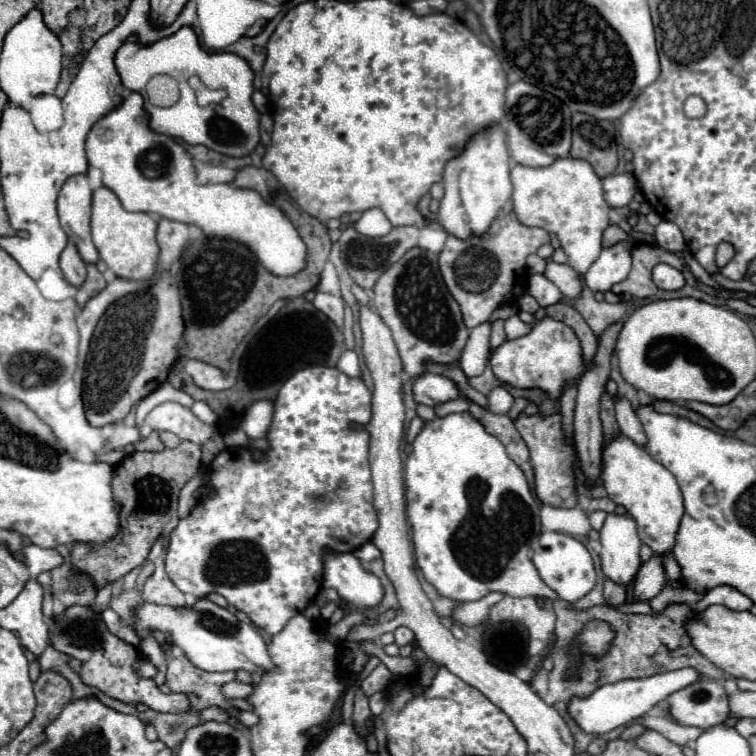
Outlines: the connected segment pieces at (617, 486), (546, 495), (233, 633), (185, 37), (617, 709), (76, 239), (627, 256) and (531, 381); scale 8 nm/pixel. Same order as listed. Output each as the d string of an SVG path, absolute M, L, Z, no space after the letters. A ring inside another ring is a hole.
M623 433L615 435L603 447L601 463L603 463L603 471L601 471L603 487L609 499L625 507L627 515L635 519L639 539L659 555L669 553L675 543L679 521L685 513L677 479L659 461L655 461L643 445L637 445Z
M519 415L515 421L517 431L521 433L523 441L529 447L531 453L531 463L535 471L535 493L541 497L539 501L551 507L563 507L571 509L577 505L577 491L575 491L575 475L573 475L573 463L575 463L575 453L571 445L565 445L563 433L561 433L561 415L533 415L525 417Z
M199 599L197 603L185 609L143 603L137 609L135 627L141 637L145 637L151 631L169 633L169 639L173 641L173 645L177 645L189 657L189 661L203 671L241 671L243 669L249 673L263 675L275 669L275 663L271 661L267 653L267 645L259 635L259 631L249 623L241 623L233 613L229 613L227 609L207 599Z
M181 27L177 33L169 35L169 37L163 37L151 45L143 45L137 41L137 35L131 35L121 47L119 51L115 53L115 67L117 67L117 73L121 77L121 83L129 89L129 91L137 91L145 97L145 85L147 81L157 75L157 73L165 73L173 79L179 81L179 89L181 89L181 97L175 105L171 107L157 107L157 105L151 105L145 101L145 111L149 113L149 129L155 131L155 133L163 133L163 135L169 135L169 137L177 137L177 139L183 139L185 143L191 143L191 145L205 145L217 153L223 153L223 155L231 155L231 157L243 157L243 155L249 155L257 143L259 143L259 113L257 109L253 107L253 101L251 101L251 93L253 93L253 71L249 67L249 63L245 63L243 57L235 55L235 53L225 53L225 51L205 51L199 43L199 37L197 33L191 29L191 27ZM191 75L199 75L201 81L211 87L211 89L227 89L227 97L219 103L219 105L209 105L209 107L199 107L197 101L195 101L195 91L189 87L187 79Z
M691 667L653 675L647 679L623 679L623 681L609 683L609 685L595 689L589 697L571 697L571 701L567 705L567 713L571 715L571 719L577 723L577 727L583 733L603 735L603 733L609 733L617 727L629 725L633 719L639 719L657 703L663 703L671 693L687 687L689 683L695 683L697 679L699 679L699 675Z
M73 175L65 181L57 199L59 221L67 237L75 243L85 263L99 259L97 249L91 241L89 219L91 219L91 187L87 175Z
M627 241L603 249L597 261L585 273L585 285L597 293L607 293L615 283L623 281L631 271L631 245Z
M521 311L519 317L525 323L531 323L533 329L527 335L519 339L507 339L497 349L493 349L489 365L501 383L517 389L543 389L551 399L559 399L567 387L579 385L579 379L587 371L583 363L581 341L577 333L563 321L551 317L535 321L535 317L525 311Z

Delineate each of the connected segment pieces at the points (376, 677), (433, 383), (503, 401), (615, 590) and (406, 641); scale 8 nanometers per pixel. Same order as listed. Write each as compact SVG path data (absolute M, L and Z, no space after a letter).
M377 665L363 681L361 681L361 689L365 691L367 697L371 697L373 693L379 693L387 687L387 667L385 665Z
M423 373L413 379L413 399L423 405L439 405L451 399L457 399L461 393L457 385L443 377L443 375L433 375L433 373Z
M497 387L493 389L489 395L489 407L487 409L509 409L513 405L513 397L507 393L505 387Z
M605 581L605 589L603 589L603 595L605 595L605 603L609 607L619 607L625 603L625 593L627 589L613 583L613 581Z
M397 627L395 629L395 643L399 647L405 647L405 645L413 645L415 637L413 637L413 631L409 631L407 627Z

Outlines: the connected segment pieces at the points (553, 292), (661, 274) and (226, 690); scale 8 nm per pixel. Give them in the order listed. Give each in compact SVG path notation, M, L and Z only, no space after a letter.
M529 275L527 281L527 293L537 299L541 307L549 307L557 301L561 301L561 291L545 277L545 275Z
M661 263L653 269L653 281L659 289L665 289L665 291L675 291L675 289L681 289L685 285L685 277L681 271Z
M231 681L223 687L223 695L231 697L231 699L249 699L251 693L253 693L253 687L239 683L239 681Z

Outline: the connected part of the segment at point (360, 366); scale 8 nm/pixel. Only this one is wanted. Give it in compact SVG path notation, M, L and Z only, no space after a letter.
M357 318L358 327L358 338L355 338L355 342L343 342L345 343L345 351L339 355L339 361L337 361L337 369L341 369L345 375L349 375L349 377L359 377L363 383L365 383L365 387L371 391L371 401L373 395L374 383L373 378L371 377L371 372L367 369L367 365L365 365L365 361L362 355L362 333L360 328L360 323Z

